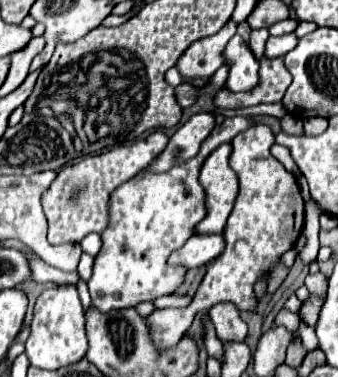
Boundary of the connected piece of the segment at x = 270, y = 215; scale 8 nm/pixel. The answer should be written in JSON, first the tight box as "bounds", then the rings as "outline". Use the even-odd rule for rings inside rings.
{"bounds":[146,126,304,350],"outline":[[[252,126],[244,132],[240,132],[232,142],[232,154],[230,154],[230,166],[232,170],[238,174],[238,182],[240,182],[240,190],[232,208],[232,214],[228,216],[226,228],[222,232],[224,238],[224,252],[214,258],[212,262],[206,264],[206,274],[200,282],[200,288],[196,290],[190,306],[186,308],[170,308],[170,310],[160,310],[156,308],[150,316],[146,316],[148,322],[148,330],[152,334],[152,342],[156,342],[158,350],[168,350],[168,346],[176,346],[176,342],[180,342],[180,338],[184,336],[184,332],[190,328],[194,316],[202,310],[212,308],[216,302],[234,302],[240,310],[252,310],[256,306],[256,296],[252,292],[254,282],[260,278],[260,274],[264,270],[270,270],[276,266],[280,254],[284,254],[286,250],[290,250],[294,246],[294,242],[298,240],[298,236],[302,234],[302,226],[304,226],[304,200],[298,188],[298,182],[292,174],[288,174],[288,170],[284,170],[284,166],[280,166],[280,162],[270,154],[270,146],[274,144],[274,134],[268,126]]]}

